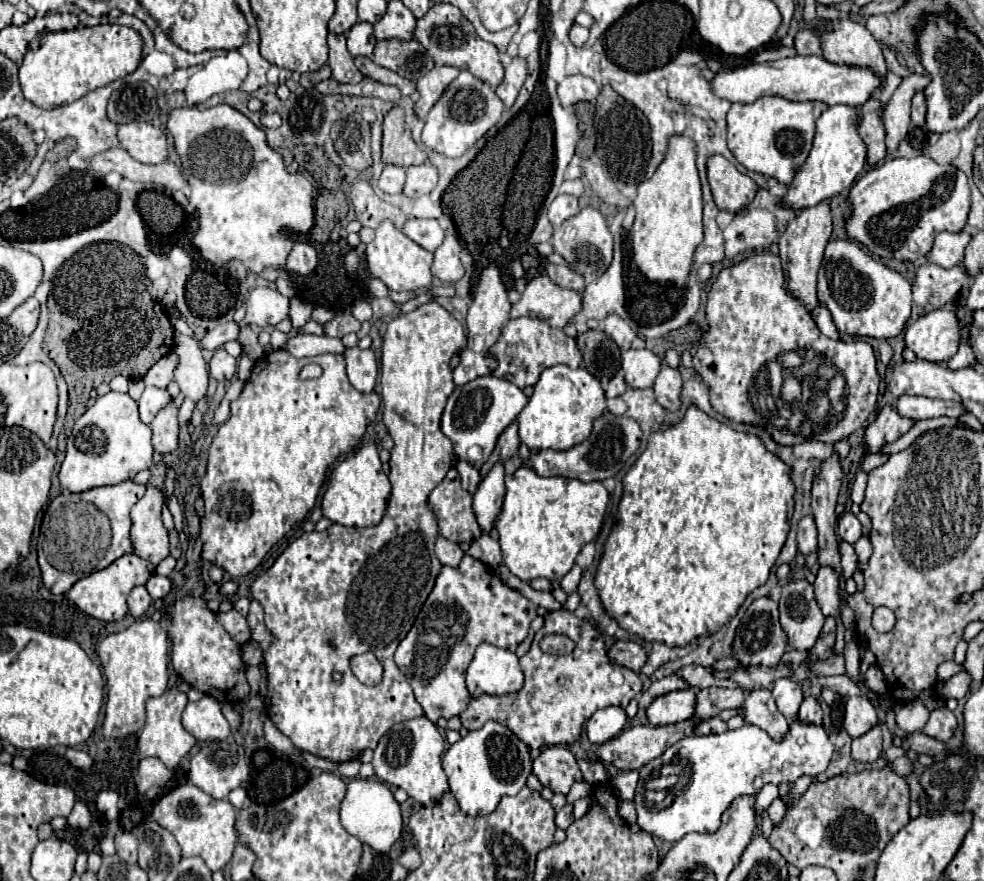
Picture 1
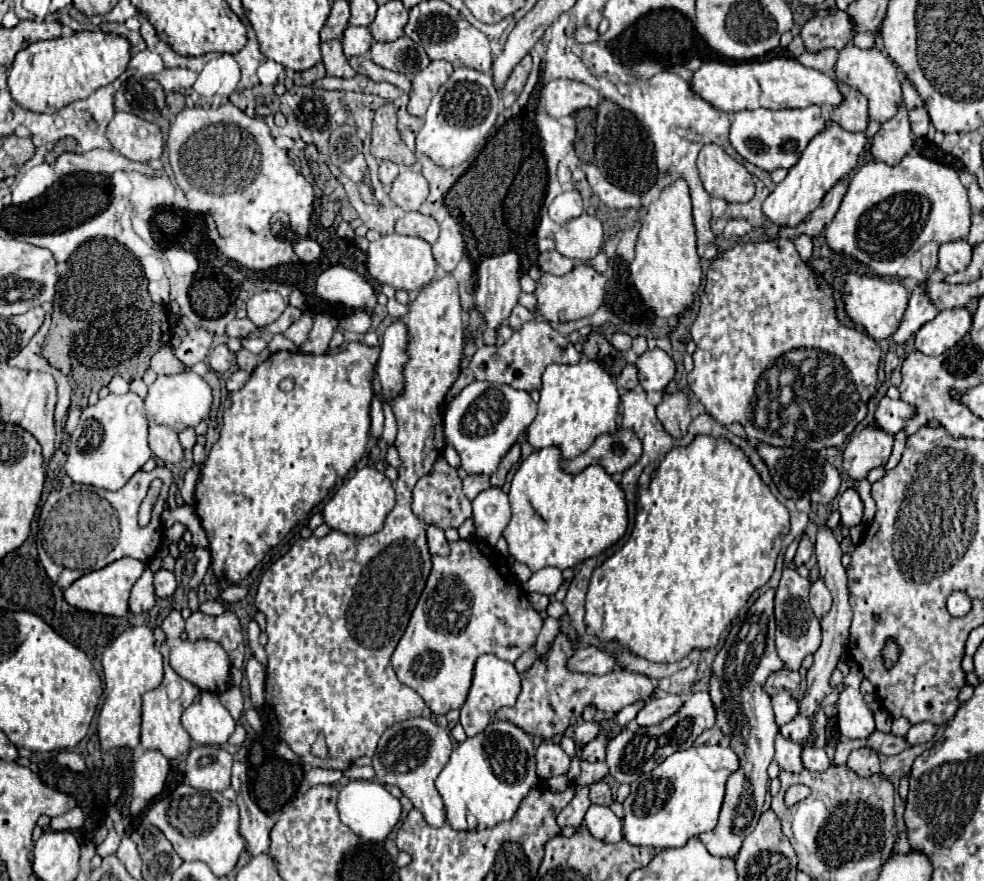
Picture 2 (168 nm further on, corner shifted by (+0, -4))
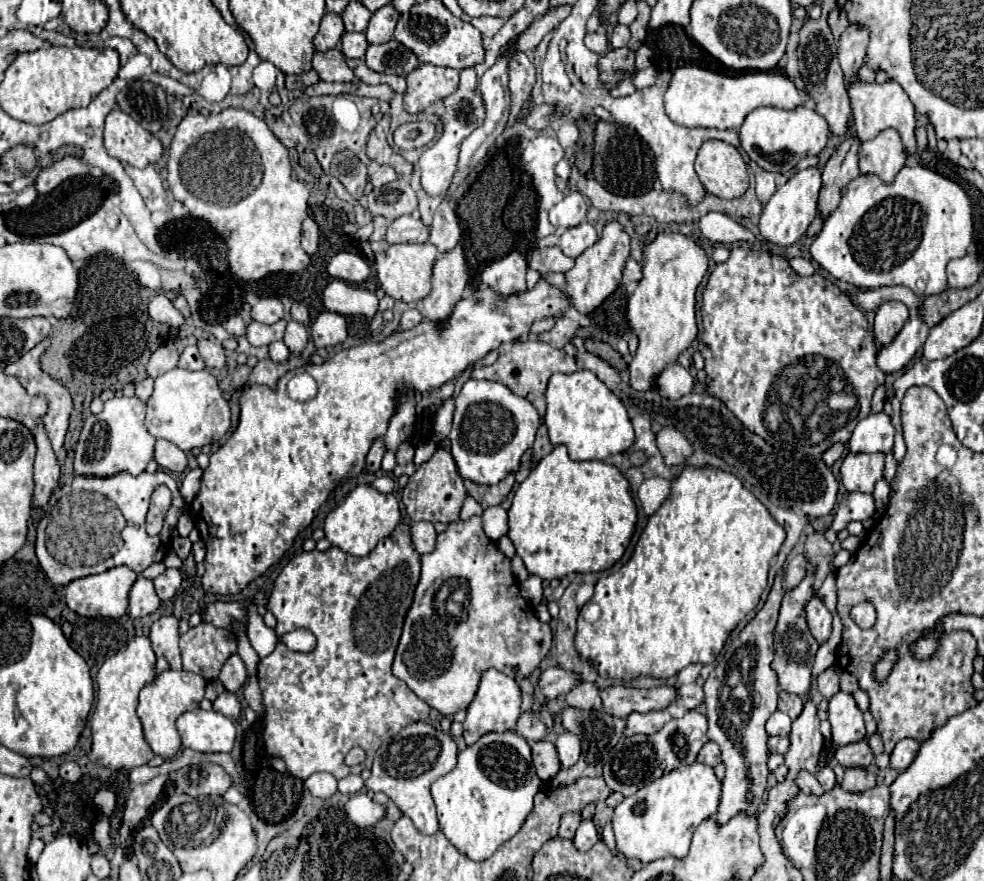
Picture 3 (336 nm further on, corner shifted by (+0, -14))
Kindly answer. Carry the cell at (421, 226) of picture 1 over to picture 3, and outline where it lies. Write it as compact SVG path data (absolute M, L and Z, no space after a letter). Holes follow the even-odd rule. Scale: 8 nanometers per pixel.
M414 215L394 219L386 231L388 243L426 243L428 237L428 227Z

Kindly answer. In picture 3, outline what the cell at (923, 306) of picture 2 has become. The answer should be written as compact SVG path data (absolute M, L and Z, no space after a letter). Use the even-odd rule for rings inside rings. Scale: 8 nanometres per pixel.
M910 311L910 319L904 325L904 329L896 335L896 339L888 345L882 347L876 359L876 365L884 373L896 373L904 369L916 355L916 351L924 345L928 337L928 325L920 319L918 311Z

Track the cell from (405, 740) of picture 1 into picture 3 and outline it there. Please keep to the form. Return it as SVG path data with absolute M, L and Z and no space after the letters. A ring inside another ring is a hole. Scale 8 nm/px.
M412 723L404 727L400 733L396 733L392 739L384 741L380 749L376 751L372 775L366 779L366 789L372 793L386 793L394 805L412 819L414 827L424 835L434 835L438 831L438 819L436 819L436 807L430 795L430 785L450 773L456 767L456 743L452 735L442 733L440 729L428 725L428 723Z

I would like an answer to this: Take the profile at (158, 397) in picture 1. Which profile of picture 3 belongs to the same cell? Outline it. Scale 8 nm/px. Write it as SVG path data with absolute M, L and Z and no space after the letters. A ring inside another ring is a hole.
M176 367L156 379L144 425L156 439L166 439L188 453L194 447L204 447L226 435L230 429L230 405L224 399L218 379L208 369L190 371Z

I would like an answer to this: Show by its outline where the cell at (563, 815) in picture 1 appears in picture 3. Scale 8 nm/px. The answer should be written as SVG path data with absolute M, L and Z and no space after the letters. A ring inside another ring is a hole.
M566 813L566 815L562 817L562 821L560 821L560 831L558 831L558 835L560 835L562 839L574 839L574 833L576 833L578 825L580 825L580 813Z

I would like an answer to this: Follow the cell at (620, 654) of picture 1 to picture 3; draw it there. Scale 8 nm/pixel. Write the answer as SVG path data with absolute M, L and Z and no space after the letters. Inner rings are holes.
M548 667L542 671L538 679L538 689L546 699L556 699L562 693L568 693L572 687L580 683L580 677L574 673L568 673L560 667Z

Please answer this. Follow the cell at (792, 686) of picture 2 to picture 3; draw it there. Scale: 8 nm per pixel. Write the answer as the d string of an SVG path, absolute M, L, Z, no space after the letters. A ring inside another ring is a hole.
M784 691L778 695L778 709L788 713L792 719L796 719L802 713L802 707L804 707L802 697L790 695L790 693L784 693Z

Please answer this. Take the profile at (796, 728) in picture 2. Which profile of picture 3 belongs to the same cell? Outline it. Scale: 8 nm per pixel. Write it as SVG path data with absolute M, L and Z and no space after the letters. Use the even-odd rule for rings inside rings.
M770 737L768 747L770 747L770 753L782 753L784 755L790 747L790 739L788 737Z

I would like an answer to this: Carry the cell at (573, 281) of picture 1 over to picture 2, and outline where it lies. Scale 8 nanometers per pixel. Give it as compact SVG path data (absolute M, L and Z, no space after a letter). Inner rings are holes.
M548 251L548 253L540 253L538 265L540 265L540 269L544 273L552 273L552 275L558 275L560 277L564 273L570 273L576 267L576 261L566 259L558 251Z

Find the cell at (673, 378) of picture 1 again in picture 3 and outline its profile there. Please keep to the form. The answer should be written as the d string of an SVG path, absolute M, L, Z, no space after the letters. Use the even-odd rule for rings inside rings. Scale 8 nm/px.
M664 427L656 435L656 443L658 443L658 449L668 467L684 465L686 459L692 455L692 447L690 447L688 439L674 427Z

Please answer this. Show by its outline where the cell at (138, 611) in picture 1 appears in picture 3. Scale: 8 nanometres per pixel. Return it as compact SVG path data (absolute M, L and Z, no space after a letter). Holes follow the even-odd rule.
M138 577L129 593L127 614L130 617L144 617L154 613L160 607L160 597L154 591L154 583L150 579Z

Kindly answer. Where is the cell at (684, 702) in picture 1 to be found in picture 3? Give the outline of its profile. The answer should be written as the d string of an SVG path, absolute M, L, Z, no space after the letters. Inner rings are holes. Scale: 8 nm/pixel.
M666 709L660 711L650 711L650 713L630 713L626 717L626 727L624 727L624 735L630 737L634 733L644 733L644 735L652 735L656 731L660 731L668 721L670 721L670 713Z

